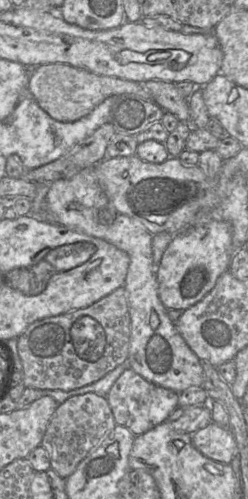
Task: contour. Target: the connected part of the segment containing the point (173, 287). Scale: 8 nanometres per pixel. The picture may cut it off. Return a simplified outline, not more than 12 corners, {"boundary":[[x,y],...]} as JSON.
{"boundary":[[219,217],[174,235],[156,267],[167,309],[201,301],[229,270]]}

